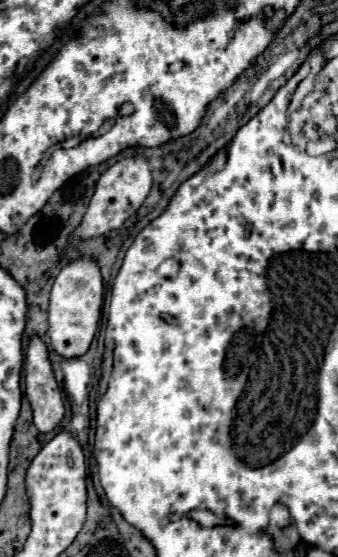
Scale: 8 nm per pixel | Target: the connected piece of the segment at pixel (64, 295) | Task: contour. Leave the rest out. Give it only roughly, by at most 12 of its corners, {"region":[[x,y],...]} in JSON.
{"region":[[94,260],[56,276],[48,334],[56,354],[88,352],[100,320]]}

